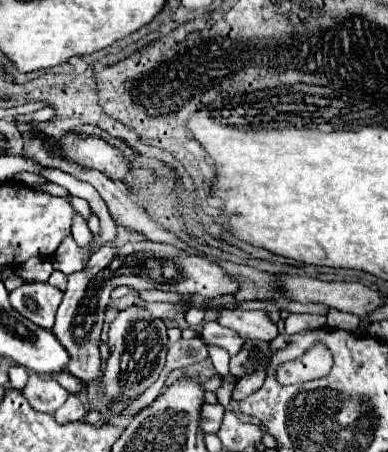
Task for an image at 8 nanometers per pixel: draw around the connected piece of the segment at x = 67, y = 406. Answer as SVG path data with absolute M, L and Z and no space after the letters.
M69 396L67 402L53 414L59 424L69 424L85 418L85 408L77 396Z

